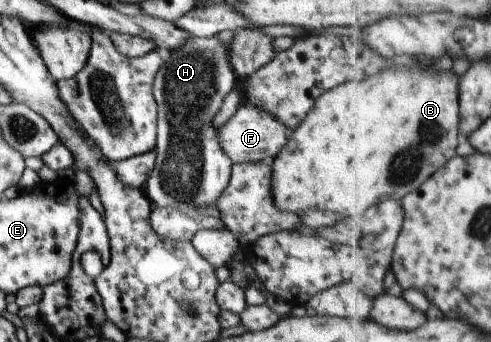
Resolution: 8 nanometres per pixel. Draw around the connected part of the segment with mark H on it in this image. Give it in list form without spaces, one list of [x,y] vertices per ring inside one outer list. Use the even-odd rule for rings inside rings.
[[[215,37],[189,38],[181,48],[163,53],[162,58],[163,66],[153,83],[158,104],[157,156],[143,191],[153,208],[166,204],[196,217],[197,208],[217,204],[229,186],[233,164],[219,146],[213,118],[237,78],[229,64],[228,49]]]

